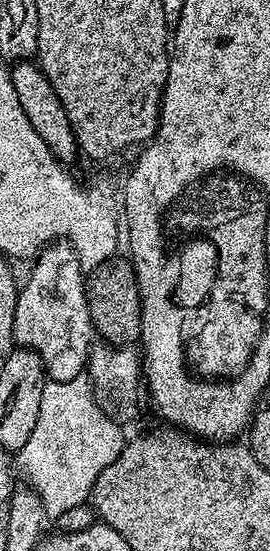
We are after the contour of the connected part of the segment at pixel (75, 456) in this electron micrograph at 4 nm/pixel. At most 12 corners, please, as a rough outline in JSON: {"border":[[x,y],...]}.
{"border":[[87,379],[45,383],[18,459],[49,517],[91,497],[126,436]]}

